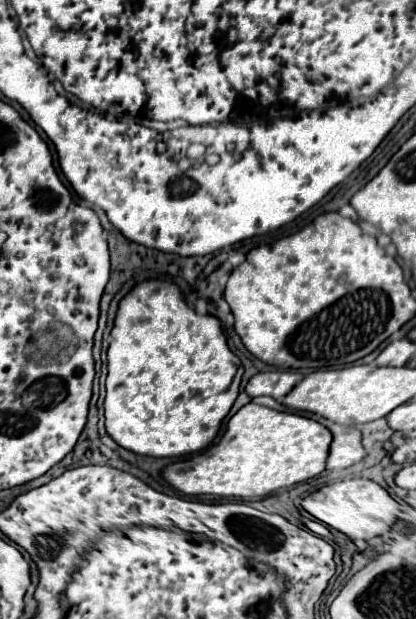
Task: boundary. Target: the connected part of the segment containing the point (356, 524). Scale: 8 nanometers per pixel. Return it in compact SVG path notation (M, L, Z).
M343 479L331 483L305 497L301 505L315 519L325 523L327 527L335 527L337 531L345 533L353 541L357 539L369 541L371 537L383 535L397 521L399 515L399 503L389 495L387 489L383 489L371 479Z

